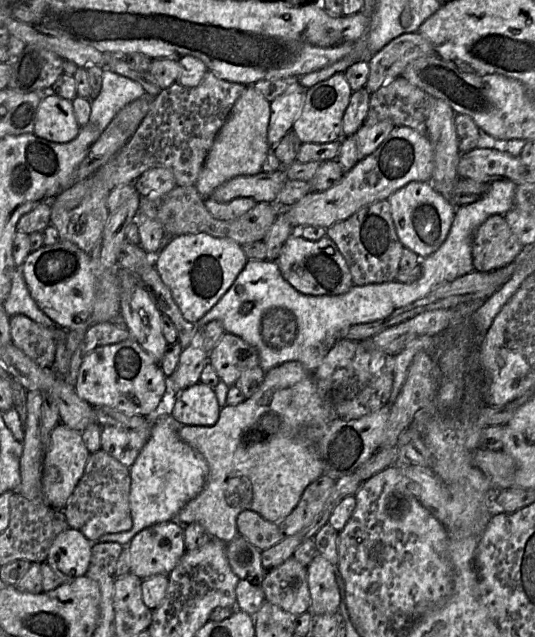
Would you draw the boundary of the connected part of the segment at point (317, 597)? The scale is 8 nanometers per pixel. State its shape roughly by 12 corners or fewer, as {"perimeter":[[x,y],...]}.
{"perimeter":[[317,554],[307,566],[313,616],[338,613],[336,567]]}

